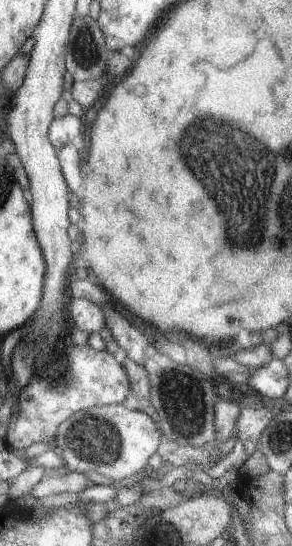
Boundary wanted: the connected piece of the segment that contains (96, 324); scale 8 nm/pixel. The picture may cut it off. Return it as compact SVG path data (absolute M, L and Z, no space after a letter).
M86 298L70 299L69 320L72 327L89 334L99 333L106 326L103 309L97 303Z

